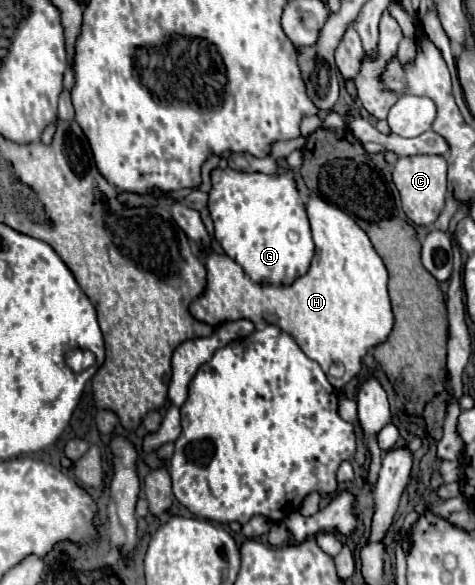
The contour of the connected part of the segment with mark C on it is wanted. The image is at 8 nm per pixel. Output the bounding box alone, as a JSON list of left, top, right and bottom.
[392,156,448,226]

